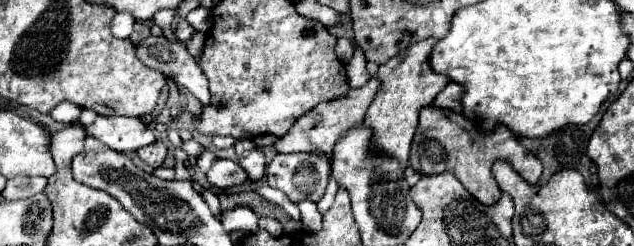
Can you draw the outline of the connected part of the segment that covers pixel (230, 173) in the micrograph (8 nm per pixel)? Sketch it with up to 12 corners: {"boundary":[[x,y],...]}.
{"boundary":[[217,160],[207,180],[215,188],[247,182],[245,170],[233,160]]}

